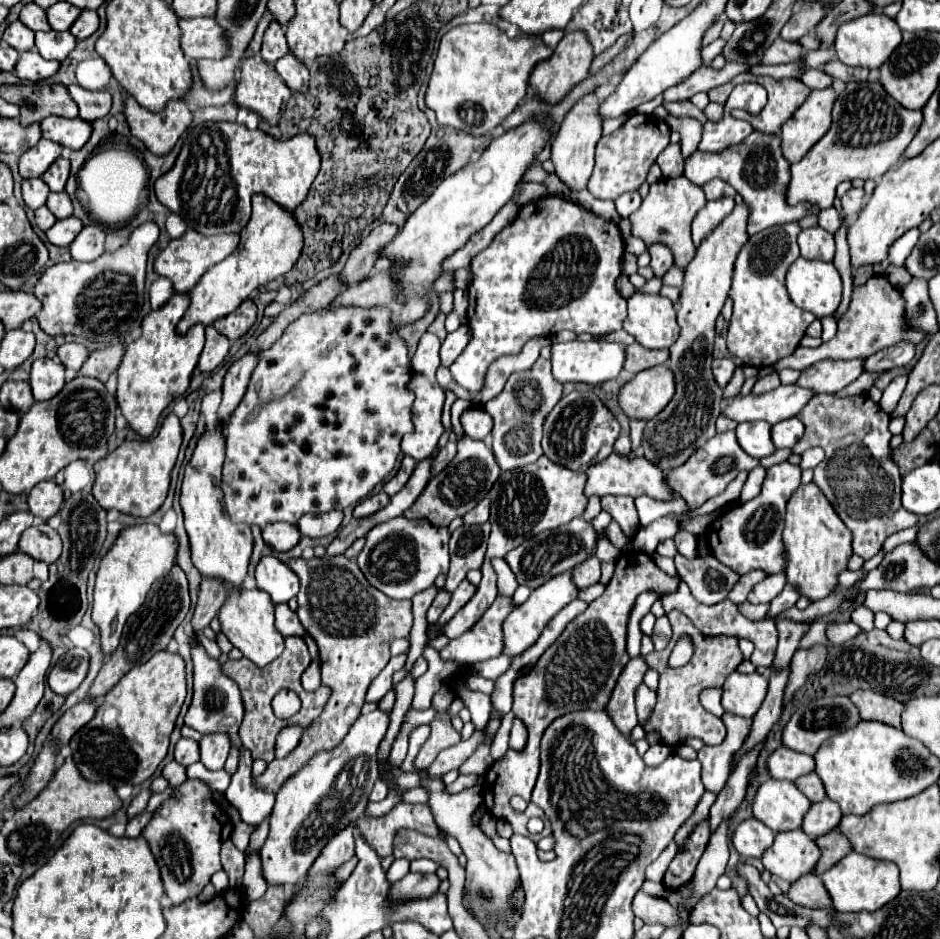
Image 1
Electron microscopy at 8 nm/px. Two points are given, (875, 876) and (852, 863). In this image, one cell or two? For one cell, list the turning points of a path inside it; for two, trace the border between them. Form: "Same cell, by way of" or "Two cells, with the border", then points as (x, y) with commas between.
Same cell, by way of (863, 878)

